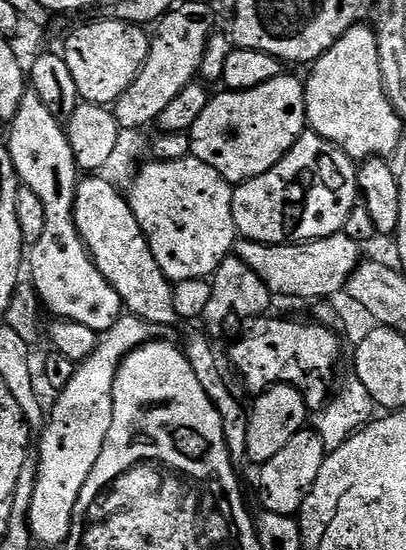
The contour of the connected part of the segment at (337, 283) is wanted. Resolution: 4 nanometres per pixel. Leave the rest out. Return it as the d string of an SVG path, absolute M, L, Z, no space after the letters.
M344 233L329 235L323 239L309 239L306 243L257 243L239 238L233 254L245 261L268 285L271 296L287 295L290 299L324 299L346 290L348 277L364 258L363 248Z

